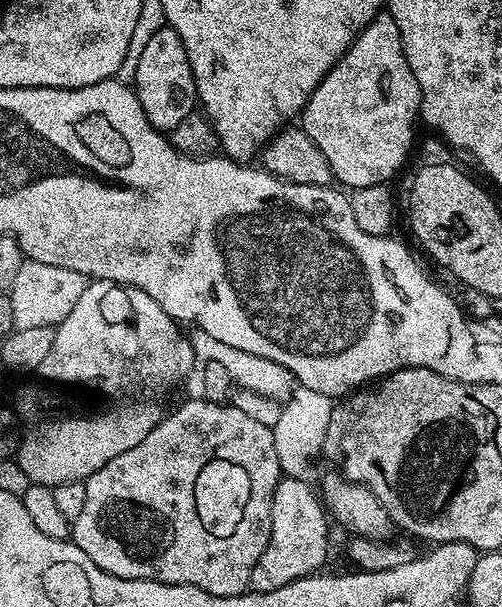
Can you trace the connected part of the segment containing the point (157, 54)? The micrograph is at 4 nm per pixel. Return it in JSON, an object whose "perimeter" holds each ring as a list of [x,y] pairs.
{"perimeter":[[[163,25],[141,52],[141,60],[137,63],[137,72],[133,89],[149,124],[160,132],[169,132],[185,120],[185,116],[196,113],[197,95],[195,81],[189,64],[189,56],[185,52],[185,44],[181,44],[181,36],[171,26]]]}

